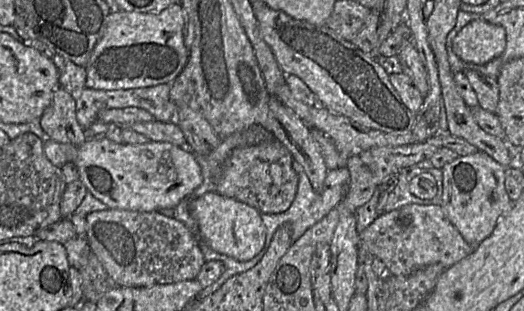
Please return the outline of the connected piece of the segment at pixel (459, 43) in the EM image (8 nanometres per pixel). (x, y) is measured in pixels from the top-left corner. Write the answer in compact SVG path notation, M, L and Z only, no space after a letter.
M476 19L457 33L452 48L462 61L483 65L503 54L506 31L500 25Z

